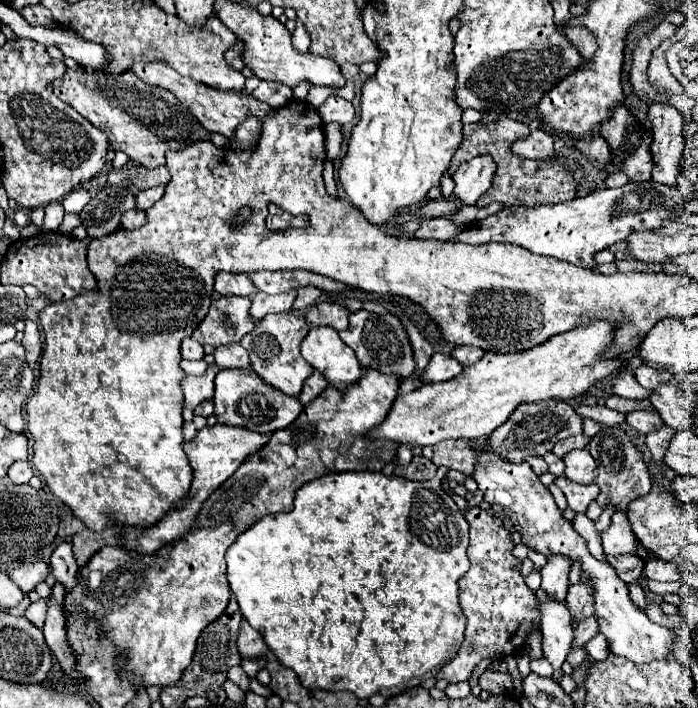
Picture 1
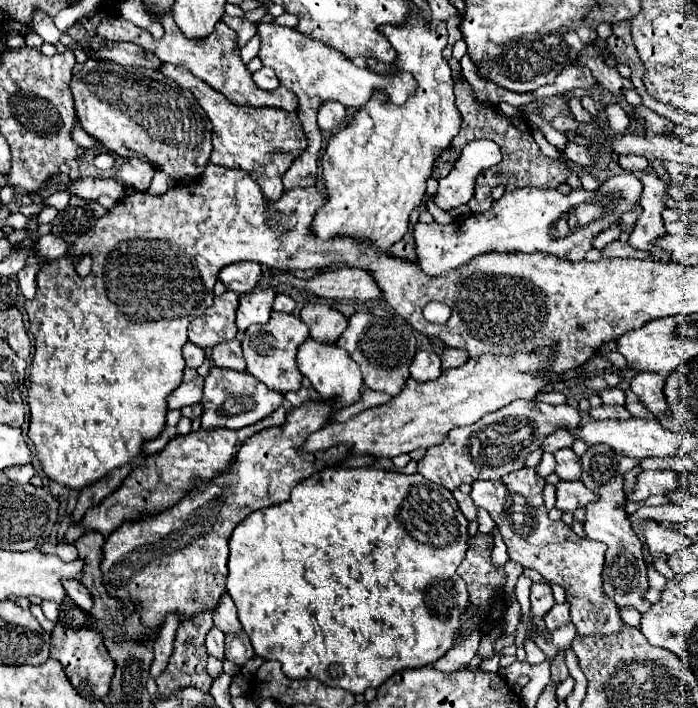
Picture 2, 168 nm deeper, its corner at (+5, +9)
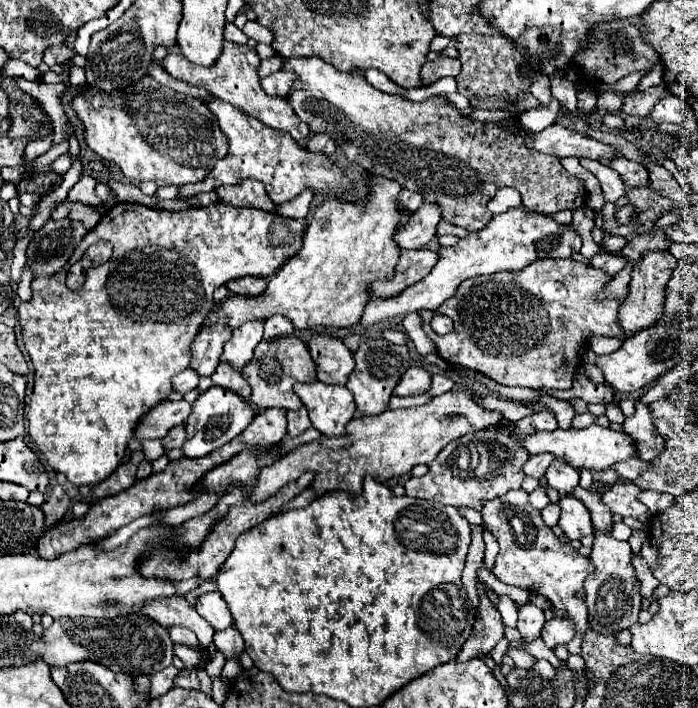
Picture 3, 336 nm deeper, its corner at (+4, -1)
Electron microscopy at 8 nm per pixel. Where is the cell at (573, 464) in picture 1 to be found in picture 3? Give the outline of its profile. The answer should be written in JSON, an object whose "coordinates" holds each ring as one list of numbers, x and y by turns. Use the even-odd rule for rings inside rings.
{"coordinates":[[561,460,551,462,551,466,545,472,545,478,547,478,549,486,555,488,563,496,571,494,579,484,579,472,573,466,569,466,567,462,561,462]]}

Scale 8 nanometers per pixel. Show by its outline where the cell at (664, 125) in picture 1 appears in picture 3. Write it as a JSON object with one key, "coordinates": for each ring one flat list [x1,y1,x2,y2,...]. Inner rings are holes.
{"coordinates":[[665,250,645,254,645,258,641,258,641,262,633,268,629,298,623,302,623,306,619,308,619,314,617,314,617,322,619,322,619,328,625,332,625,338,629,338,645,328,651,328,655,322,659,322,663,318,663,292,665,292,665,286,671,278,673,270,675,270,675,256]]}

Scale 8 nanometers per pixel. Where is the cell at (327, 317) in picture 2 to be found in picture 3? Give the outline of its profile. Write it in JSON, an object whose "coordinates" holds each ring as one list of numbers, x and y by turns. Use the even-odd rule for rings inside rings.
{"coordinates":[[317,334,317,338,311,338,309,350,313,362,317,364,317,380,321,380,323,384,345,386,347,376,355,368,355,360,349,348,337,338,321,338]]}

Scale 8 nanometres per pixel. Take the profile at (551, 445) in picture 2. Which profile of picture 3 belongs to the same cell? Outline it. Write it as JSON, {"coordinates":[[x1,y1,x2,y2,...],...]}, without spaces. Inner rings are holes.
{"coordinates":[[537,454,533,458,529,458,525,464,523,464,523,472,531,478,537,478,541,480,549,462,553,462,553,454]]}

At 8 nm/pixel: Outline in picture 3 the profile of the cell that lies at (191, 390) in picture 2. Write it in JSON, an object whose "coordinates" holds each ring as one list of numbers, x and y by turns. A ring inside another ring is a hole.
{"coordinates":[[185,400,161,402,161,404,153,406,149,410,149,414,141,416,141,420,137,422,137,426,133,430,133,438,137,442,143,442,147,438,151,438,151,440,163,438,171,428,185,422,185,418,189,416,189,410,191,410,191,404]]}

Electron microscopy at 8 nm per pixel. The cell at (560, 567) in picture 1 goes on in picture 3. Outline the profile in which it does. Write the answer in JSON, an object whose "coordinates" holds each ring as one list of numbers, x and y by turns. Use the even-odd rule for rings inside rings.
{"coordinates":[[527,604,527,606,521,606,519,608,519,620,517,620,517,630,521,632,523,636,523,644,539,638,541,634,541,628,545,624,545,618,543,618,543,610,533,606,533,604]]}

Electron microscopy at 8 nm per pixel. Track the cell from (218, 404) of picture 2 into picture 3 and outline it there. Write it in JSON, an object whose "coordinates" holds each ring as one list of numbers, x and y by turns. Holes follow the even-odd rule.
{"coordinates":[[211,386,207,392,199,394,199,398,193,402,193,410,191,410,189,418,185,420,187,440,181,446,183,456,185,458,201,458,201,456,207,456,209,452,225,446,235,436,239,436,245,430,245,426,249,426,249,422,253,420,255,414,257,414,257,410,253,404,241,402,241,398,237,398,237,394,233,394,229,390]]}

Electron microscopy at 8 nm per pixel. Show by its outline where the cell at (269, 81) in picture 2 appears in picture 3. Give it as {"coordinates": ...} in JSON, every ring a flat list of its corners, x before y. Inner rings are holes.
{"coordinates":[[279,70,279,72,263,78,261,84,269,96,287,96,297,78,299,76,293,70]]}

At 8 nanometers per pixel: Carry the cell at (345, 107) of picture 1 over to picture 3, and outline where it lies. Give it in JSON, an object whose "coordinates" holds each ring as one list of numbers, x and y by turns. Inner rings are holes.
{"coordinates":[[313,134,311,140,305,144,305,148,309,152,313,152,313,154,325,154,325,156,329,156,329,154,335,152,337,146,335,146,335,142,329,136,325,136,325,134]]}

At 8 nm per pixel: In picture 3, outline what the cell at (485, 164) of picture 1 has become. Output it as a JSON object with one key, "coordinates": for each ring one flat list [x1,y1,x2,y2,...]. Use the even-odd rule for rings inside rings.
{"coordinates":[[421,204,417,214,413,214,409,222,397,230,393,240,397,242,401,250,419,250,435,236,435,228,439,220,441,216,439,216,437,206]]}

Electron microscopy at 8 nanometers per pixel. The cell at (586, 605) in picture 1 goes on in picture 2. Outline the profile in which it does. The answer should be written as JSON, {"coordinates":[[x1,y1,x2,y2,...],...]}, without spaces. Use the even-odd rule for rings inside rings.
{"coordinates":[[564,602,560,606,554,606,546,616,544,616,544,624,548,630,556,630,564,624,570,622,570,604]]}

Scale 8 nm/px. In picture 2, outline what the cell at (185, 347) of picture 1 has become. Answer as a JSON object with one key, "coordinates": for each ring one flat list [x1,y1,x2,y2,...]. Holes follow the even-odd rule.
{"coordinates":[[190,340,184,344,182,352,184,352,186,366,190,366,190,368,198,368,198,366,204,362,204,348,198,348,198,346,192,344]]}

